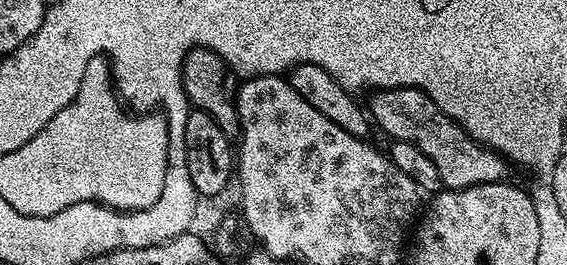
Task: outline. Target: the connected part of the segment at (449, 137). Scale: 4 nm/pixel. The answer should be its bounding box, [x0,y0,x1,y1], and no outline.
[370,87,505,191]

